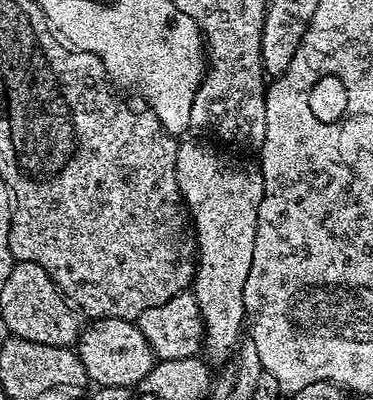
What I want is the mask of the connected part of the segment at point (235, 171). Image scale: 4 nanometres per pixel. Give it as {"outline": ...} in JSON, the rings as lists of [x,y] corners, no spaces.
{"outline":[[[185,138],[177,145],[177,177],[179,190],[189,209],[193,227],[197,233],[197,274],[193,278],[191,291],[199,302],[199,310],[205,323],[204,351],[209,351],[208,359],[225,360],[234,355],[242,339],[241,323],[246,323],[247,313],[243,302],[243,286],[251,270],[251,254],[255,250],[255,230],[257,229],[257,203],[263,198],[263,178],[256,163],[244,164],[209,144],[196,144]]]}

